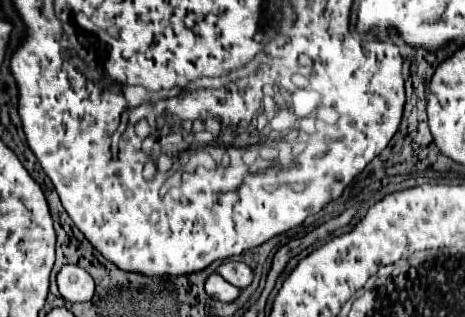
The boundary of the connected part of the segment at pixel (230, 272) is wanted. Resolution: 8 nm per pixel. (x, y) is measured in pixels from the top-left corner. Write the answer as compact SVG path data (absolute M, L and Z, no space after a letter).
M230 260L230 262L224 262L220 268L218 268L218 274L228 280L230 284L238 286L238 288L246 288L252 284L252 268L244 262L236 262L236 260Z

